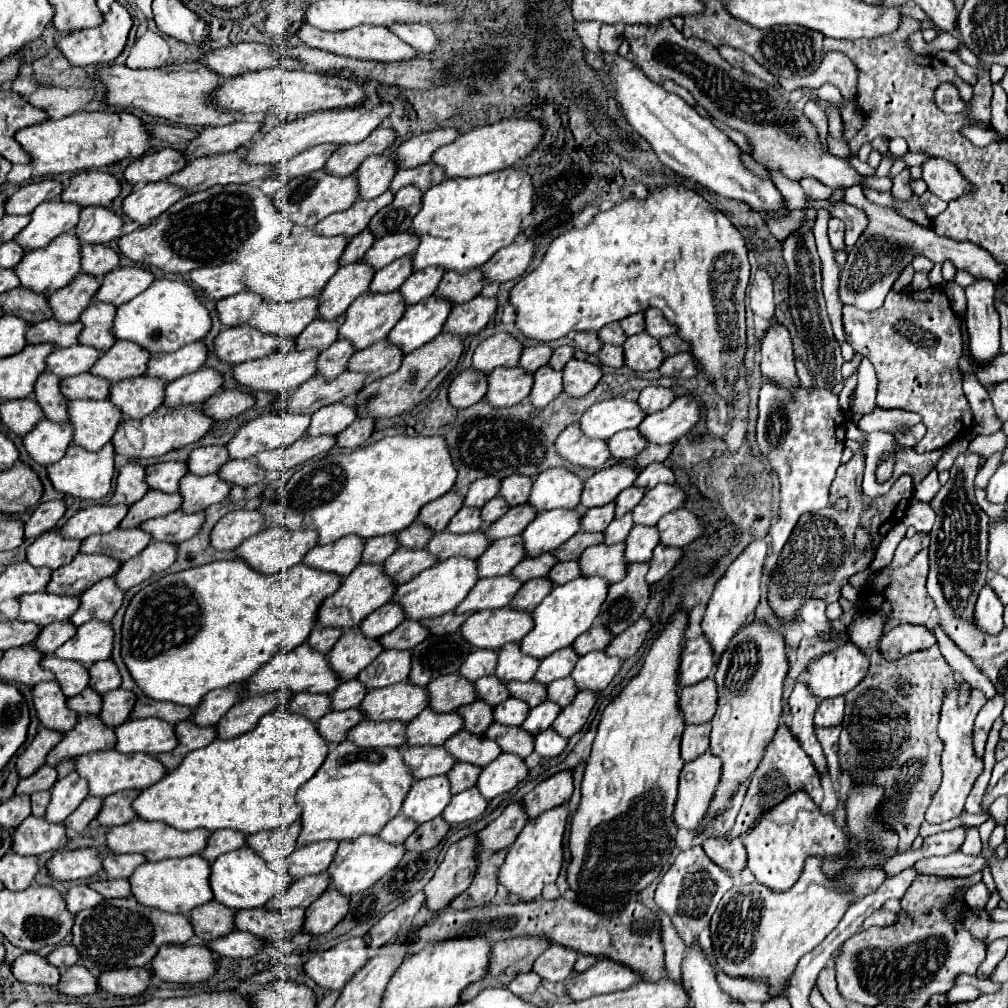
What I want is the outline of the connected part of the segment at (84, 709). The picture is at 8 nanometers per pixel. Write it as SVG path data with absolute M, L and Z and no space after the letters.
M86 687L84 693L78 693L76 697L68 699L68 707L78 715L98 715L100 705L102 705L100 695L96 695L90 687Z

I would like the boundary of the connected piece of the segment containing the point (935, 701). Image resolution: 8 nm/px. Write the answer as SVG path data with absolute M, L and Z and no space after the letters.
M938 645L912 651L896 661L884 659L874 649L868 675L852 693L844 695L846 715L840 735L840 769L856 777L856 781L880 781L886 787L884 821L900 833L900 851L910 849L918 837L924 813L942 779L940 757L944 741L936 729L944 697L954 685L954 671Z

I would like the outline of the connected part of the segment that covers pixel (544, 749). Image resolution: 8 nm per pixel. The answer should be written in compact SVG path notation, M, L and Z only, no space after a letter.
M546 729L542 733L538 733L534 737L534 751L540 755L540 757L556 757L564 751L566 747L566 739L562 739L556 731L552 729Z

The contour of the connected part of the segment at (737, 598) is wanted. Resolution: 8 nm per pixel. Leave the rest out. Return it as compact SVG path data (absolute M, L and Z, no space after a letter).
M754 539L726 569L724 577L716 583L714 593L708 601L704 619L702 619L702 629L708 635L708 639L712 641L712 649L716 653L716 657L720 657L720 653L726 649L728 641L736 635L736 629L740 629L740 625L744 625L744 621L748 619L748 615L758 607L760 601L760 579L762 579L762 565L764 565L764 557L766 557L768 545L764 539Z

